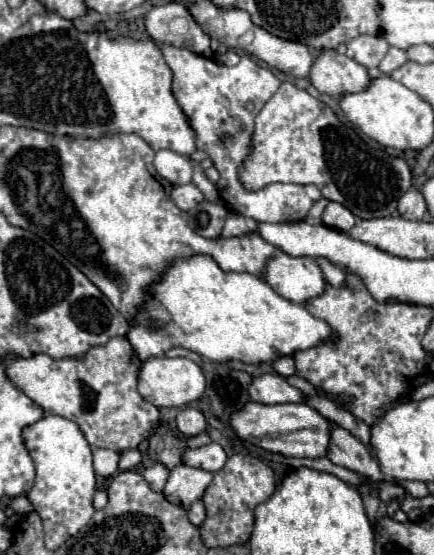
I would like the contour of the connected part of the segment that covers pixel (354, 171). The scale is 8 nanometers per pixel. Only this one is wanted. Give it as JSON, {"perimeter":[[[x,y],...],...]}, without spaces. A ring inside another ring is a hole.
{"perimeter":[[[283,82],[281,86],[279,86],[279,90],[271,96],[271,100],[263,106],[263,110],[259,112],[259,116],[255,118],[255,132],[253,132],[253,142],[251,142],[251,154],[249,154],[249,158],[245,160],[245,164],[243,164],[243,168],[241,168],[241,172],[239,172],[239,178],[241,178],[241,182],[243,182],[243,186],[247,188],[247,190],[257,190],[257,188],[263,188],[263,186],[267,186],[267,184],[273,184],[273,182],[293,182],[293,184],[315,184],[319,190],[321,190],[321,194],[327,198],[327,200],[333,200],[333,202],[339,202],[339,204],[343,204],[345,208],[349,208],[357,218],[383,218],[383,216],[393,216],[395,214],[395,210],[397,210],[397,200],[411,188],[411,170],[409,170],[409,164],[405,162],[405,158],[401,158],[401,156],[389,156],[389,154],[385,154],[383,150],[375,150],[375,148],[371,148],[367,142],[363,142],[361,138],[359,138],[359,134],[355,132],[355,130],[351,130],[351,128],[347,128],[345,124],[341,124],[339,122],[339,118],[331,112],[331,108],[329,106],[325,106],[323,102],[319,102],[317,98],[313,98],[309,92],[305,92],[305,90],[301,90],[301,88],[297,88],[297,86],[293,86],[293,84],[289,84],[289,82]]]}

